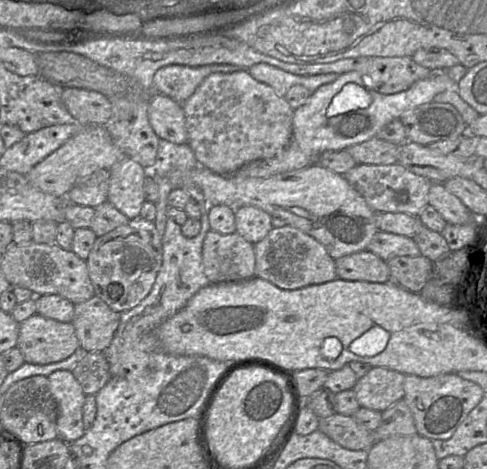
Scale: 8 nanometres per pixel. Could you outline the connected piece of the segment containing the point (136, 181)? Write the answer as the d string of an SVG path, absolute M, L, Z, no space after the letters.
M123 157L109 171L108 202L129 220L141 217L146 201L144 183L150 171L129 157Z

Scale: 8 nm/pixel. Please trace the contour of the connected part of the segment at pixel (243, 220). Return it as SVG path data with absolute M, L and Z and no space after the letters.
M255 206L235 208L236 232L245 240L256 244L273 229L272 216Z

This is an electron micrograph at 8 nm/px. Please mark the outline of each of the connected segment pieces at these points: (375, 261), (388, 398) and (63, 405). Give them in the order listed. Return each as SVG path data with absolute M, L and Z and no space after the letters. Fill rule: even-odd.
M363 250L335 260L337 276L349 281L387 283L391 281L387 261Z
M372 367L358 379L353 391L360 407L383 412L404 399L403 373L385 368Z
M54 371L48 381L57 405L58 438L72 443L85 433L82 416L86 395L71 371Z

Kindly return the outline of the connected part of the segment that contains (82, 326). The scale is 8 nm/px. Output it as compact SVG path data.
M96 295L76 304L72 323L80 347L87 352L105 352L119 327L120 314Z

